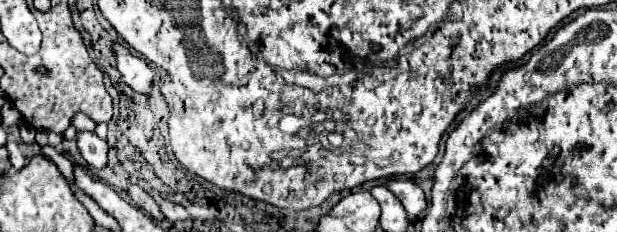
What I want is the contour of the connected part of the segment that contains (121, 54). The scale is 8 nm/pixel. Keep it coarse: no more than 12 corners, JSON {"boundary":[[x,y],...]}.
{"boundary":[[120,44],[112,54],[118,60],[122,82],[134,92],[150,96],[154,70]]}

